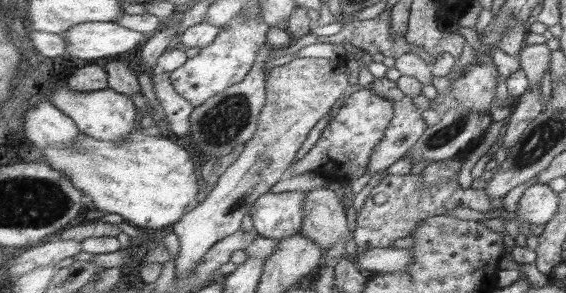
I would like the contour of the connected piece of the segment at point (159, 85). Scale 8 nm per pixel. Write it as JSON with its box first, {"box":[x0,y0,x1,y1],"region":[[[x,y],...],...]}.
{"box":[152,70,194,137],"region":[[[158,70],[152,72],[153,90],[166,112],[170,130],[184,137],[190,133],[190,112],[194,106],[174,90],[169,74]]]}

